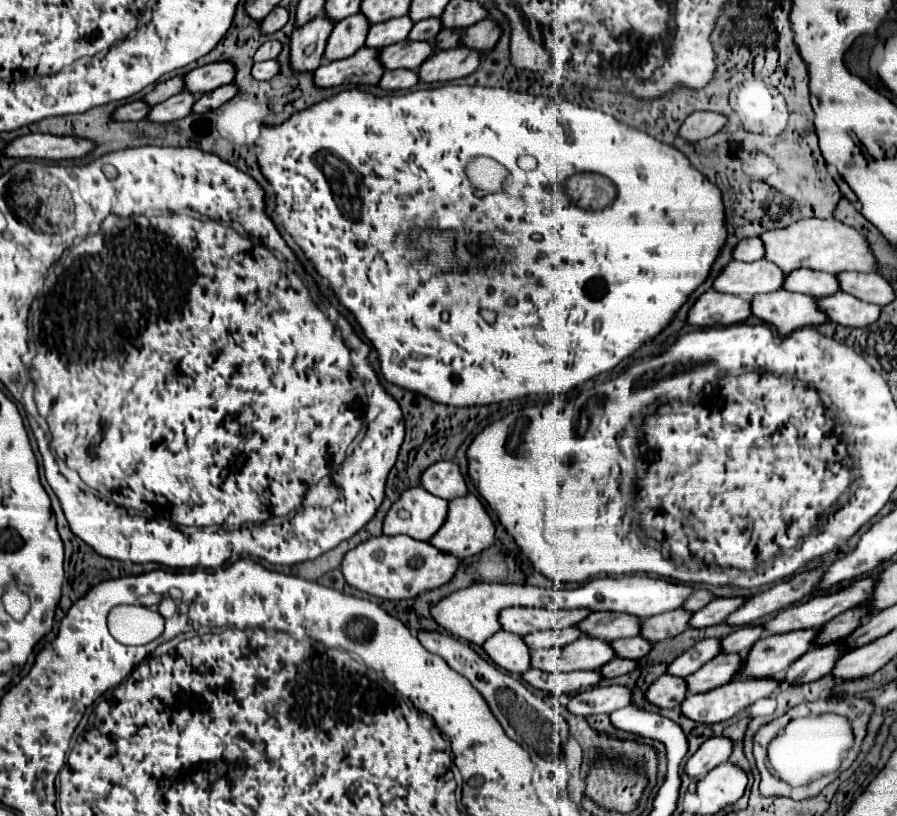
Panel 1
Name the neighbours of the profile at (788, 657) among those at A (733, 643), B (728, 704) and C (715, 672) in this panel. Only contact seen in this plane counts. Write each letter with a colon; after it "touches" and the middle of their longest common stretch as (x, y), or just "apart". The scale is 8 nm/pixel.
A: touches (754, 643)
B: touches (761, 677)
C: touches (743, 664)

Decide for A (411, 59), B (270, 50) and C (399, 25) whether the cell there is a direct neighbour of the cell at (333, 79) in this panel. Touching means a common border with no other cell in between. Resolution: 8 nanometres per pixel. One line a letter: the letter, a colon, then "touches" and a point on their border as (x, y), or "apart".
A: touches (380, 61)
B: apart
C: touches (372, 47)

